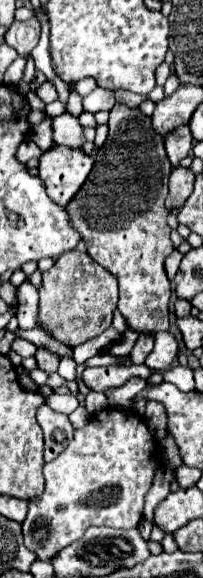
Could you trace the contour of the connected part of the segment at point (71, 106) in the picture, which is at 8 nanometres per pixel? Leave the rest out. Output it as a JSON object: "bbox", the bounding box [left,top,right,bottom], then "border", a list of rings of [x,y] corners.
{"bbox":[67,84,83,116],"border":[[[69,84],[69,100],[67,100],[67,110],[71,112],[71,114],[75,114],[75,116],[79,116],[81,114],[81,110],[83,110],[83,98],[73,90],[73,86],[75,84]]]}

